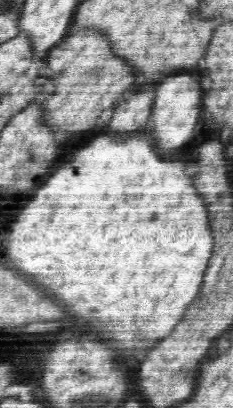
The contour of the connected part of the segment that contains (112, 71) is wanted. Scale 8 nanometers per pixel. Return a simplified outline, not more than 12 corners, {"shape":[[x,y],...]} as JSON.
{"shape":[[99,30],[49,52],[41,102],[66,138],[95,129],[135,82]]}

